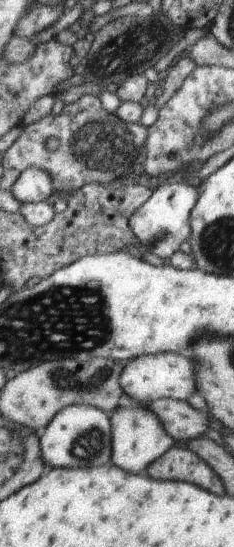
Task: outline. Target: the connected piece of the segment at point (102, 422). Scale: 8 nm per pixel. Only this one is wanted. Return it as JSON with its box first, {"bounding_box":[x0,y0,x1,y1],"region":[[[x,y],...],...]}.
{"bounding_box":[38,404,111,468],"region":[[[78,404],[62,409],[52,422],[38,433],[40,459],[47,468],[96,467],[111,461],[111,418],[96,406]]]}

